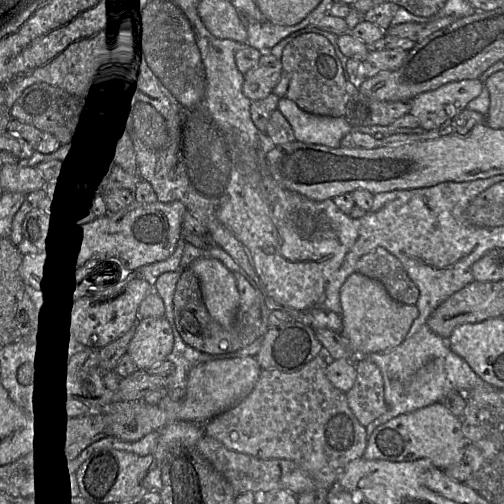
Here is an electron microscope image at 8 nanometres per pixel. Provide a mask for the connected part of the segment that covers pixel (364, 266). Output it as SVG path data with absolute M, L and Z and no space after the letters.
M377 247L360 257L356 272L379 280L389 296L402 304L414 305L419 289L410 279L400 260L385 248Z

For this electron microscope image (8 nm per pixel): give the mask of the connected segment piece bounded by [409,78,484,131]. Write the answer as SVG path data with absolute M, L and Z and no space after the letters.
M480 78L446 83L435 90L423 92L413 98L410 101L409 114L419 120L420 127L425 131L437 129L466 109L468 103L480 95L483 87L484 82Z

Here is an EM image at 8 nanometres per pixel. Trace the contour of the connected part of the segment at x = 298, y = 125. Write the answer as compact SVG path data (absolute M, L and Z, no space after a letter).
M283 72L272 93L280 97L277 109L291 125L295 140L331 148L340 147L341 139L353 129L347 119L344 116L321 116L302 110L294 101L285 97L288 87L289 77Z

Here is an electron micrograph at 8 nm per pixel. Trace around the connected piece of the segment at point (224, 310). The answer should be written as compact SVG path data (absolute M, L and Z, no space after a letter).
M201 257L187 267L198 278L204 304L222 327L230 327L235 319L239 292L234 273L220 260Z

